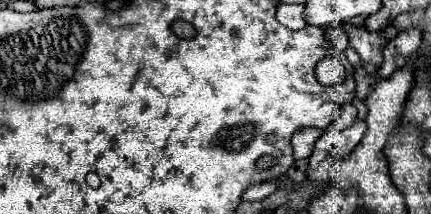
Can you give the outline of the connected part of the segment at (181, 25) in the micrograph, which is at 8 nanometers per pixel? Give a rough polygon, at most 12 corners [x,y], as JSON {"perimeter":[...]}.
{"perimeter":[[183,20],[175,21],[172,31],[180,38],[196,35],[194,27]]}

